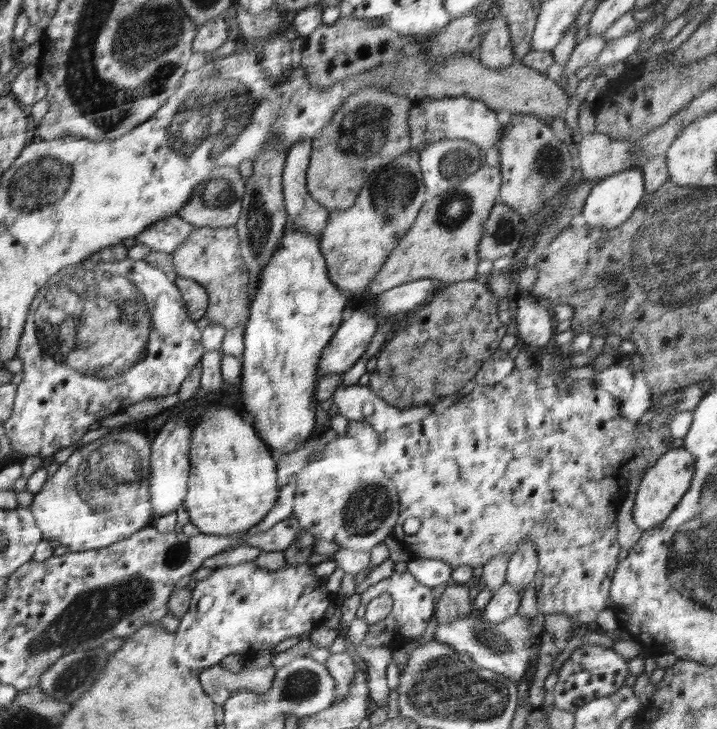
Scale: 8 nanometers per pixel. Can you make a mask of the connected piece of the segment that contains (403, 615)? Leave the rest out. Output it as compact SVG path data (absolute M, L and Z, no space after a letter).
M396 571L386 579L380 580L375 584L370 585L361 596L361 604L368 604L373 598L380 596L381 594L390 594L392 596L393 605L391 612L387 615L386 622L387 628L385 633L376 642L364 642L364 646L370 646L370 648L390 648L394 646L396 642L400 642L401 639L414 639L416 636L424 634L428 621L435 614L434 598L432 598L431 589L424 584L420 584L410 572Z

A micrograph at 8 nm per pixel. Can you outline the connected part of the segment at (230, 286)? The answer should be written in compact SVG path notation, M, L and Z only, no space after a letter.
M235 225L226 228L195 227L194 232L172 252L176 276L192 278L208 291L206 317L210 323L224 325L227 330L249 317L248 270L240 250L240 238Z

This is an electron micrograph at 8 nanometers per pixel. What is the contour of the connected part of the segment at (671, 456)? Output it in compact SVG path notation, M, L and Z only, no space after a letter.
M683 447L662 454L647 470L638 486L632 509L634 524L643 531L652 530L671 512L688 490L695 472L694 455Z

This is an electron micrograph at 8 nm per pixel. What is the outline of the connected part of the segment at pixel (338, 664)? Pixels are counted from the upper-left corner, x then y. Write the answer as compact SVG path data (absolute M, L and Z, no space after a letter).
M350 650L340 653L331 653L330 657L326 659L326 668L330 672L334 682L336 682L336 693L334 693L334 702L342 702L344 698L348 698L350 694L350 686L354 680L354 674L358 672L358 667L354 663L353 654Z

